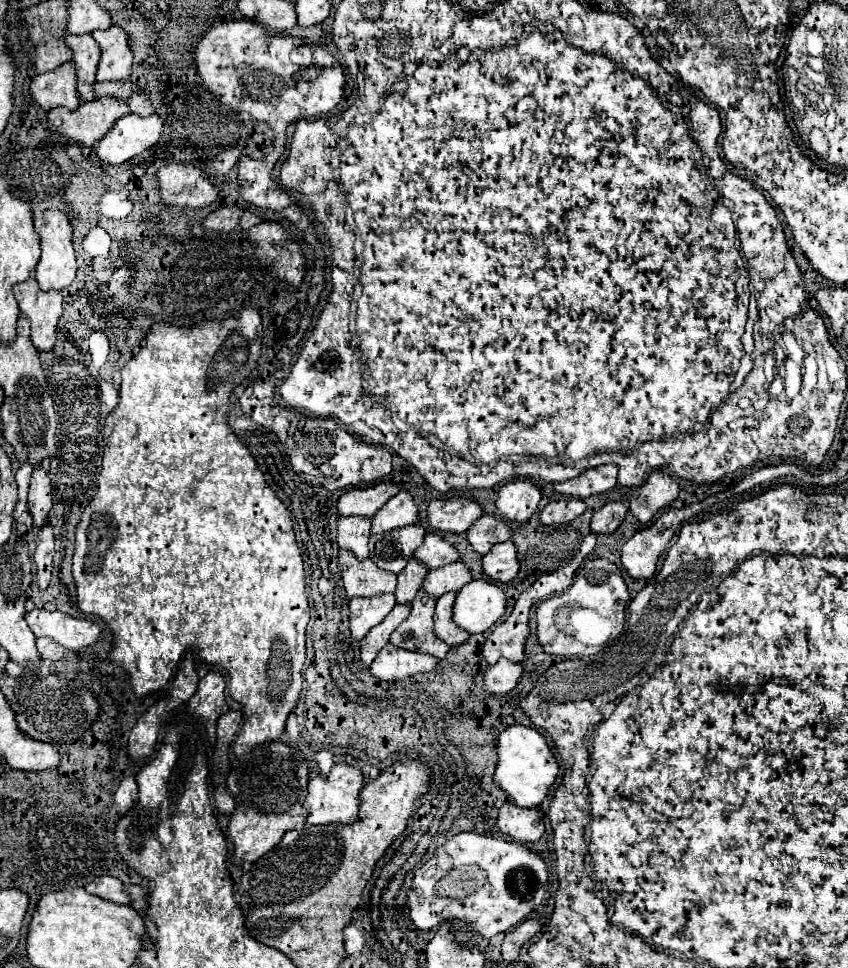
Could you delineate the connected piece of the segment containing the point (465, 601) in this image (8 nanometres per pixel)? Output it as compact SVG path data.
M469 581L457 591L453 621L467 633L485 633L505 613L505 593L489 581Z

